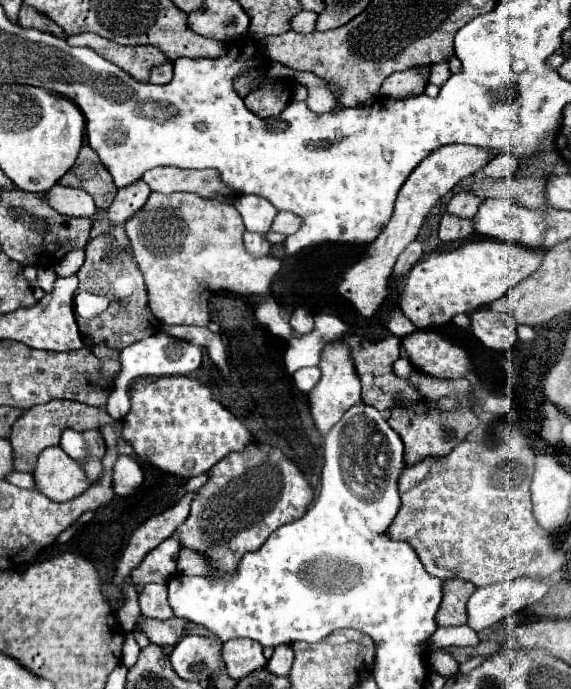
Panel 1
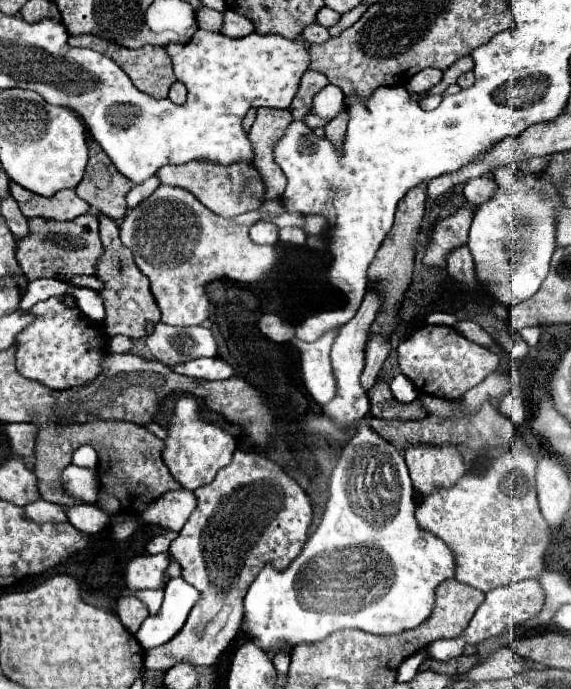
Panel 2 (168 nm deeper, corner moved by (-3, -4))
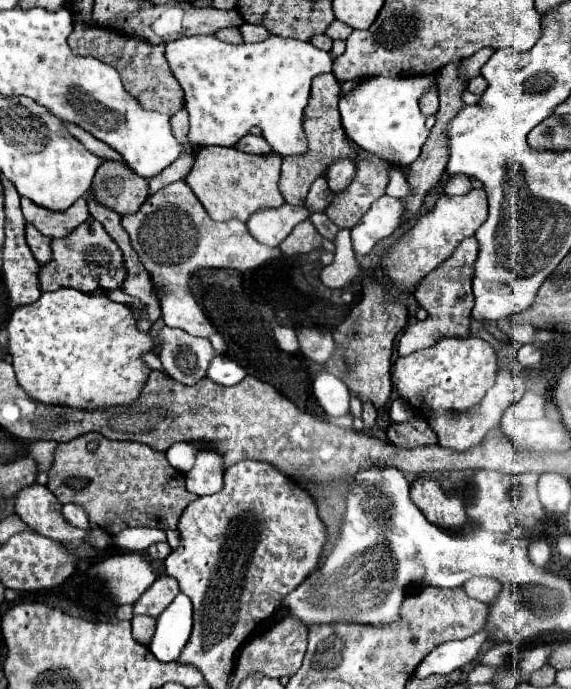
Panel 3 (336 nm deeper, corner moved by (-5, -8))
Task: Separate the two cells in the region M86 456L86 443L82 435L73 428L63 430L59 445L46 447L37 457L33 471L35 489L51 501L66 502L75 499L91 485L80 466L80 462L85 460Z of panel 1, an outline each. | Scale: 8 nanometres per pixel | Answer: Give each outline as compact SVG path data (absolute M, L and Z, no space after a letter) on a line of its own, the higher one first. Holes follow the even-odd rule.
M67 428L62 431L59 446L70 455L71 459L82 462L87 456L86 443L82 435L73 428Z
M59 445L46 447L40 452L33 479L37 491L57 502L75 499L91 485L79 460L71 459Z

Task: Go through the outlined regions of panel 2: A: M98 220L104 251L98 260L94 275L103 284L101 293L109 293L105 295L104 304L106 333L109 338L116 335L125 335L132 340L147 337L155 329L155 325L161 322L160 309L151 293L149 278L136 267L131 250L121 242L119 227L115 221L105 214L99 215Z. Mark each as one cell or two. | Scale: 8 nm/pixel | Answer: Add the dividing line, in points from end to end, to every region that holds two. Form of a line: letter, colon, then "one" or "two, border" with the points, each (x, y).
A: one

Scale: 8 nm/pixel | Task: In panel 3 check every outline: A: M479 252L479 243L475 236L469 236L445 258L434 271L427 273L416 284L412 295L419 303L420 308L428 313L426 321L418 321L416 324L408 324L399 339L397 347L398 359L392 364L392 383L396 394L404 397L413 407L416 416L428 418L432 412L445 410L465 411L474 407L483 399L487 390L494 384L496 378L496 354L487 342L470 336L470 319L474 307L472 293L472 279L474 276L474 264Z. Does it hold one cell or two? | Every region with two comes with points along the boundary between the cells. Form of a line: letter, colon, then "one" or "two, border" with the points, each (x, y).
A: two, border (469, 336), (441, 336), (431, 346), (399, 356)

